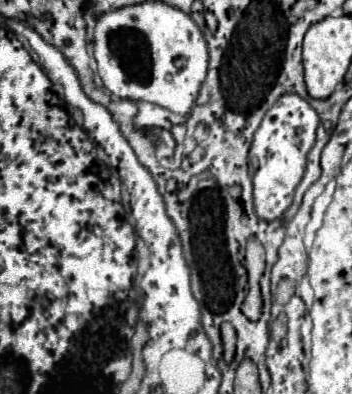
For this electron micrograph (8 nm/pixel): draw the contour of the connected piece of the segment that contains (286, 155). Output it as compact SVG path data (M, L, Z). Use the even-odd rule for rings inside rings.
M283 94L265 114L261 126L253 134L249 158L257 160L257 170L253 172L253 204L255 212L263 220L281 218L283 212L293 202L293 192L303 178L307 152L315 142L315 130L319 126L319 116L311 104L299 94Z

